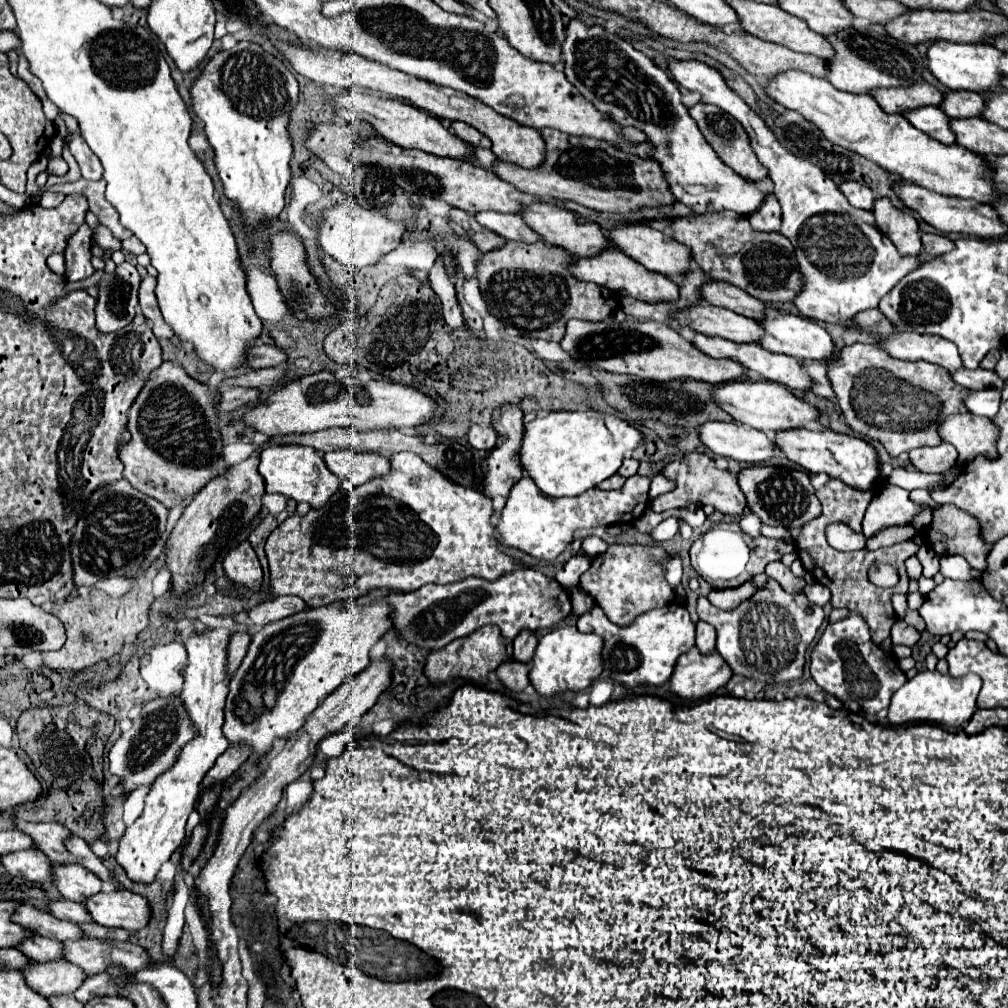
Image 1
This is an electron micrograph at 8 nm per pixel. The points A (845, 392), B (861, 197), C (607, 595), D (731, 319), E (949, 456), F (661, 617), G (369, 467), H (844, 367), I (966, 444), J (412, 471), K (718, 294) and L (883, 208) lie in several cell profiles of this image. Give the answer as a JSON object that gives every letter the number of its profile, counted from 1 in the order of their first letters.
{"A":1,"B":2,"C":3,"D":4,"E":5,"F":6,"G":7,"H":1,"I":8,"J":9,"K":10,"L":11}

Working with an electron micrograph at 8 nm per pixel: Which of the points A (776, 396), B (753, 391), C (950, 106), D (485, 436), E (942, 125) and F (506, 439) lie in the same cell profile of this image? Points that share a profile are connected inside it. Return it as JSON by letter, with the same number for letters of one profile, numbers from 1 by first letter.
{"A":1,"B":1,"C":2,"D":3,"E":4,"F":5}

